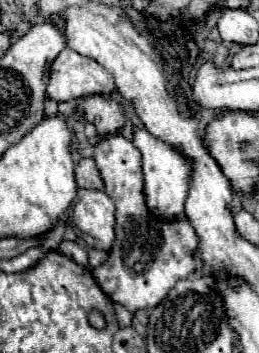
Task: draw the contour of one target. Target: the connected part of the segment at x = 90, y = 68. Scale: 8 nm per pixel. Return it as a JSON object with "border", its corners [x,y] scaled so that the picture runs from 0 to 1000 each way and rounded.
{"border":[[[243,139],[197,184],[197,218],[181,241],[181,275],[236,292],[282,286],[359,263],[436,263],[436,218],[375,184],[375,173]]]}

